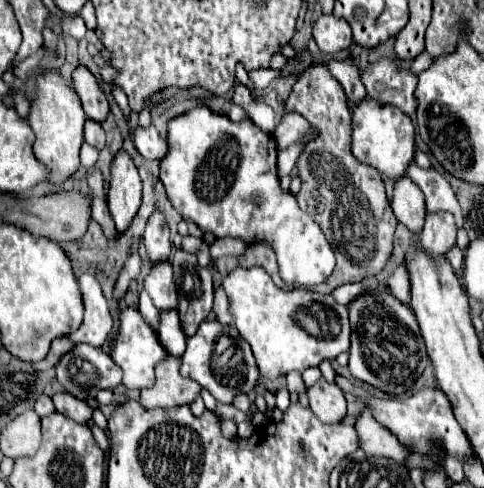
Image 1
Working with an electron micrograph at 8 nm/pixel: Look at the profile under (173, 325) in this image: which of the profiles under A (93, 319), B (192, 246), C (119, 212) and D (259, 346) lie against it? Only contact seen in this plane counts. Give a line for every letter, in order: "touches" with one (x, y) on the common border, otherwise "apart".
A: apart
B: apart
C: apart
D: apart

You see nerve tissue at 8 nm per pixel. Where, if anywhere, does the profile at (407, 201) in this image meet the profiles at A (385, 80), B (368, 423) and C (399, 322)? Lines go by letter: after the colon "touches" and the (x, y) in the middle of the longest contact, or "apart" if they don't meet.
A: apart
B: apart
C: apart

